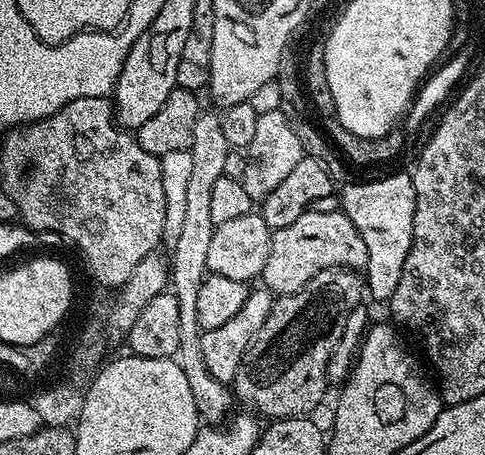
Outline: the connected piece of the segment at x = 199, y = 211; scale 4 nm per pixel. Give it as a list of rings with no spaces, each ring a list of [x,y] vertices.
[[[202,112],[195,120],[195,136],[189,149],[192,166],[190,182],[187,184],[186,215],[183,216],[178,239],[172,243],[173,252],[169,254],[171,293],[179,300],[179,345],[172,359],[182,369],[187,384],[190,385],[191,396],[195,399],[196,410],[200,412],[202,421],[207,424],[222,423],[232,411],[231,406],[235,404],[232,389],[226,383],[215,380],[204,363],[202,328],[196,315],[196,297],[199,296],[203,279],[207,277],[208,246],[211,245],[211,236],[214,235],[215,228],[214,221],[211,220],[212,185],[224,177],[223,167],[230,149],[227,136],[223,136],[221,114]]]

